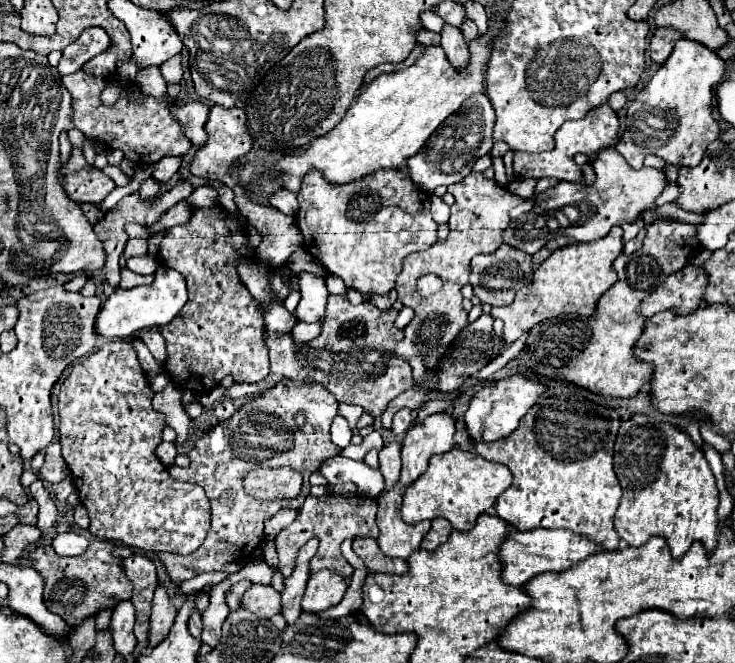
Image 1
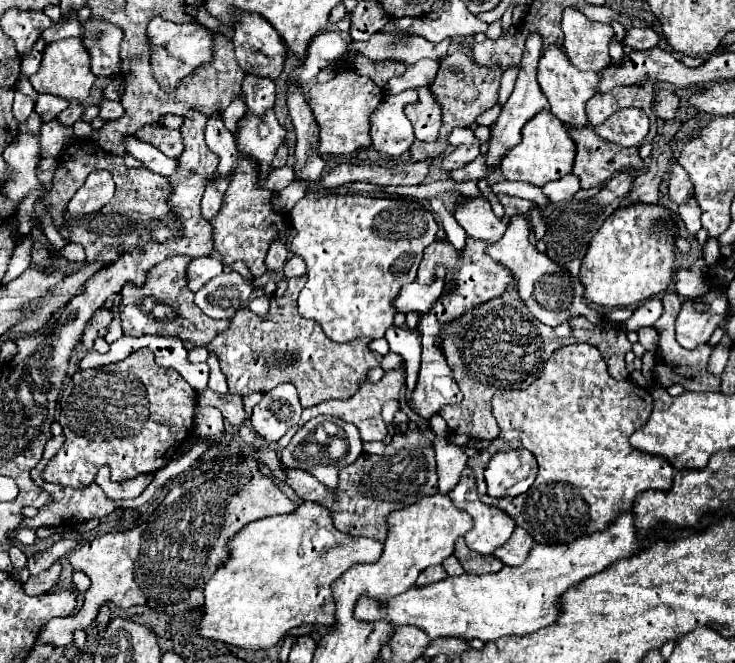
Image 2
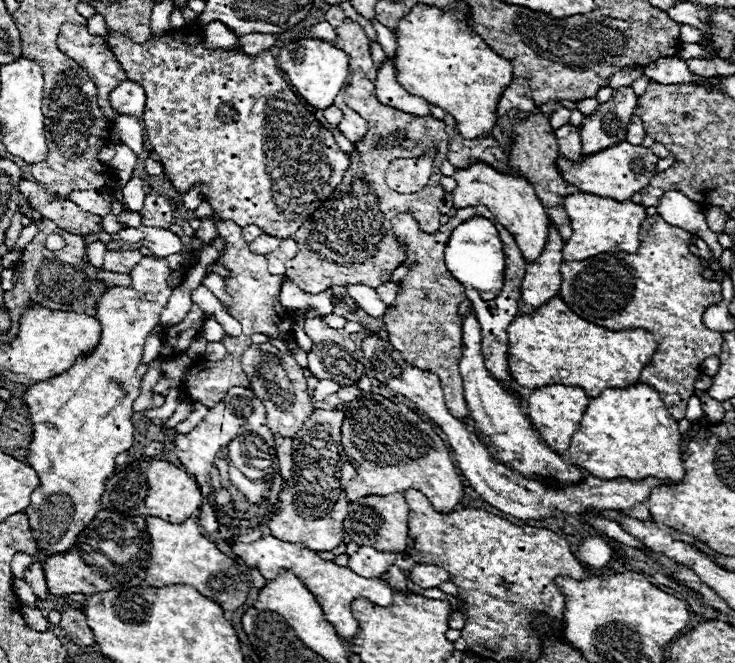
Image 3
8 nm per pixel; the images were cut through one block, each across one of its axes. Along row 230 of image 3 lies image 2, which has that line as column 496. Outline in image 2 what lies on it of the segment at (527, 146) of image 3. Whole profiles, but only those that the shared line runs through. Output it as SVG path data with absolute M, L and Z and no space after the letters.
M464 538L456 540L456 550L454 556L460 560L462 568L466 574L488 574L488 572L498 572L504 564L500 560L496 560L496 556L484 556L484 554L476 554L470 552L470 548L466 548Z

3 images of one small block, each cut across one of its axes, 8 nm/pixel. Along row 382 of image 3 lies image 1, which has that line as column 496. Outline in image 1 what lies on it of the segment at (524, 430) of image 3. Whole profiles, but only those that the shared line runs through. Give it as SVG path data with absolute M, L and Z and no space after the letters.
M454 448L452 452L432 456L428 470L404 492L402 520L416 524L420 520L446 518L456 530L470 530L480 514L488 514L498 496L512 484L512 472L496 462L480 458L476 452Z

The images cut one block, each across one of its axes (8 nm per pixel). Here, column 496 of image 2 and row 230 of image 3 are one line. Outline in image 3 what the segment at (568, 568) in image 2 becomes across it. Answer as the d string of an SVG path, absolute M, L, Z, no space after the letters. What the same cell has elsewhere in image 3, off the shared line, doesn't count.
M576 192L566 198L566 212L572 226L572 236L566 240L562 252L564 260L586 260L590 256L614 250L614 252L636 252L640 246L640 222L646 218L644 206L628 202L616 202L586 192Z

